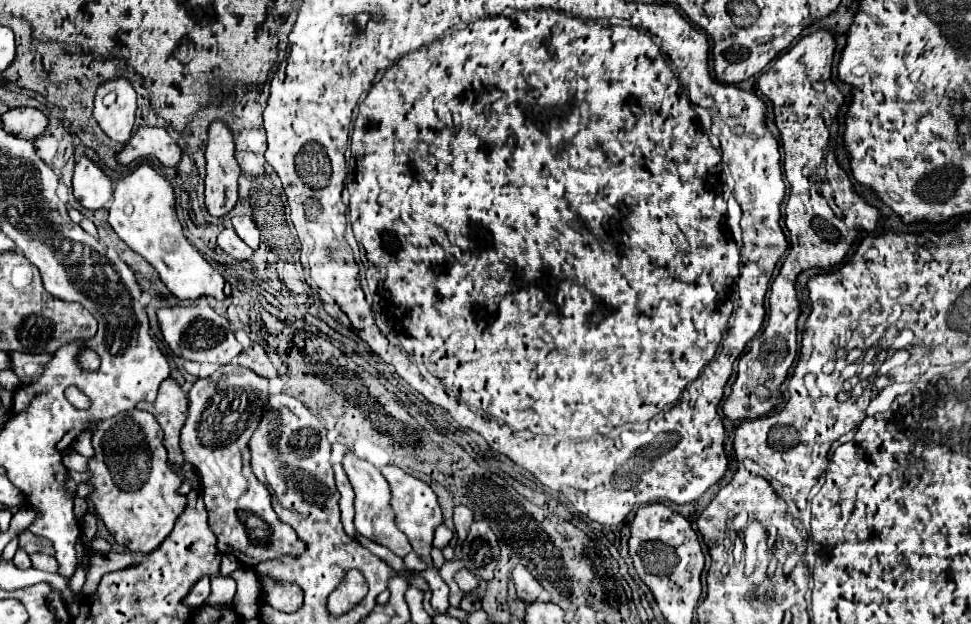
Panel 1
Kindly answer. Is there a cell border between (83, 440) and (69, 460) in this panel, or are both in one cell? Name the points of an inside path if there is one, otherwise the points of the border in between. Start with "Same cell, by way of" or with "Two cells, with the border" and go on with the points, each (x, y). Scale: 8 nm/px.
Two cells, with the border (71, 447), (74, 450), (76, 450), (76, 452), (79, 452), (82, 456), (85, 456), (86, 458), (90, 459)

